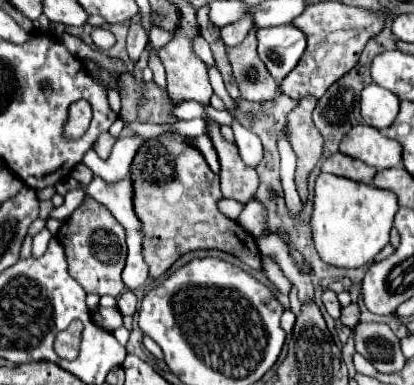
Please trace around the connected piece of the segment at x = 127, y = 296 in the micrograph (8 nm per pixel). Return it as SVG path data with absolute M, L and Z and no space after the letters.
M123 291L119 295L119 301L117 301L117 307L121 311L121 315L133 315L137 311L137 297L133 291Z

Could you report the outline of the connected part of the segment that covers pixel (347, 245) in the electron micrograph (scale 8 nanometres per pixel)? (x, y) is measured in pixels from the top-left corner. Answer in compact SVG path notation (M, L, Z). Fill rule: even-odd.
M319 173L315 181L313 213L309 225L313 245L321 261L337 269L357 269L373 261L375 255L389 243L389 231L393 227L397 209L397 197L393 191L355 183L329 173Z

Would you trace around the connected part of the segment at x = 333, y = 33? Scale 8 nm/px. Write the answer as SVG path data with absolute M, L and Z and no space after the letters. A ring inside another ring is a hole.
M319 1L309 3L305 13L293 19L293 25L305 33L307 49L305 57L301 57L301 65L297 65L297 69L285 77L281 89L285 95L301 99L305 95L321 97L335 81L349 73L357 65L365 43L381 31L381 25L385 25L385 17L381 17L381 13L369 13L339 1Z

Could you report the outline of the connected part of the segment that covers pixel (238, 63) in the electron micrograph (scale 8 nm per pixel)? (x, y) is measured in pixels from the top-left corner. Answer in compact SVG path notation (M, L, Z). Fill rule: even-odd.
M255 29L245 37L245 41L233 49L227 49L227 57L233 65L233 75L237 79L241 99L247 101L271 101L277 95L277 83L269 75L265 63L257 55Z

